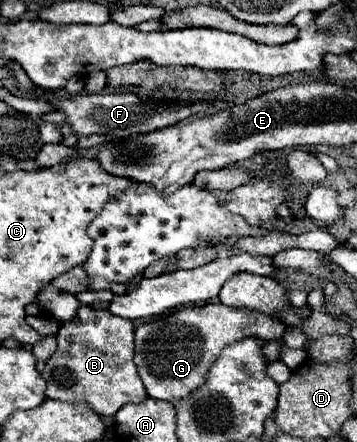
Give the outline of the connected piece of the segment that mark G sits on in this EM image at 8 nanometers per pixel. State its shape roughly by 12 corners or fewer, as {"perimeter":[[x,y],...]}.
{"perimeter":[[221,302],[135,328],[147,394],[175,402],[237,340],[285,324]]}

